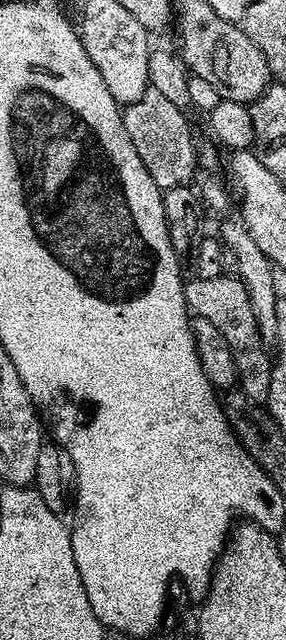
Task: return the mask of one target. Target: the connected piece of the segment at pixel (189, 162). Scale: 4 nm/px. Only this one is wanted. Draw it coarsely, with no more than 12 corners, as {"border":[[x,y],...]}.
{"border":[[148,89],[123,123],[164,190],[197,170],[186,113]]}

